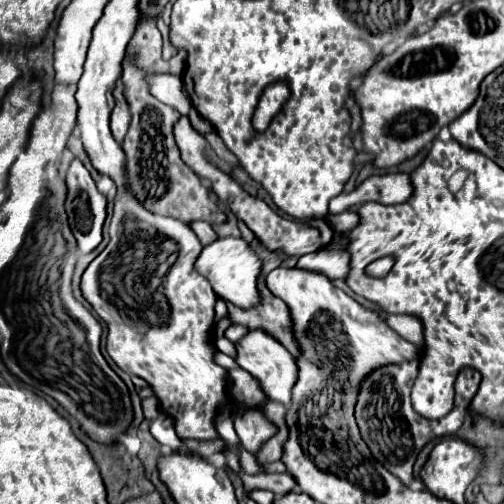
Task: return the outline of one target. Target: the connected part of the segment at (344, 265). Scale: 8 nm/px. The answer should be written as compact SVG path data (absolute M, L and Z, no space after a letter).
M326 249L302 255L296 263L300 269L324 273L331 280L344 279L350 270L349 253L326 253Z

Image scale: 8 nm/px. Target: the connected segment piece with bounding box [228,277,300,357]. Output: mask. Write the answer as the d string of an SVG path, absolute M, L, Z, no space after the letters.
M260 277L260 293L262 293L262 305L258 305L254 311L234 309L232 303L228 303L228 315L232 323L240 323L254 329L264 329L266 333L272 333L290 353L292 357L300 355L300 345L294 337L294 323L288 305L274 297Z

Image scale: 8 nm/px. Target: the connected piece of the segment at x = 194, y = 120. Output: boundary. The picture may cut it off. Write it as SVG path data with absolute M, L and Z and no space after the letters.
M192 109L192 111L188 113L188 117L190 117L192 127L194 127L198 133L208 133L208 131L212 131L212 125L210 125L204 117L200 117L200 113L198 113L196 109Z

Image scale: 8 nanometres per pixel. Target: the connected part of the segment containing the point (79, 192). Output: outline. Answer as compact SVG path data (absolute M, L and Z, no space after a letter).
M74 159L70 163L66 183L68 183L68 201L66 201L68 221L72 227L72 233L78 241L78 251L86 255L86 253L92 253L102 243L102 227L104 227L104 219L106 219L106 197L96 189L94 179L90 177L88 169L78 159Z

